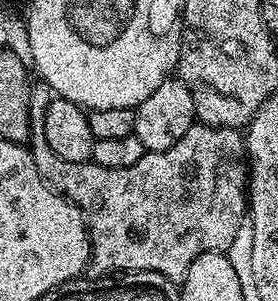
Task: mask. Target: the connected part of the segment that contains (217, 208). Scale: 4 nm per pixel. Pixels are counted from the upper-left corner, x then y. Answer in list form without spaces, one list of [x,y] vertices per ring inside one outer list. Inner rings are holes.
[[[34,108],[30,112],[30,136],[26,145],[45,182],[82,212],[88,226],[88,239],[92,241],[92,255],[86,271],[89,278],[145,270],[158,272],[177,284],[183,283],[190,264],[206,252],[226,252],[240,223],[245,221],[248,167],[246,138],[240,130],[196,122],[178,144],[170,144],[170,148],[162,152],[147,151],[142,160],[130,164],[130,168],[102,168],[102,164],[91,160],[71,162],[57,156],[46,140],[44,111]]]

